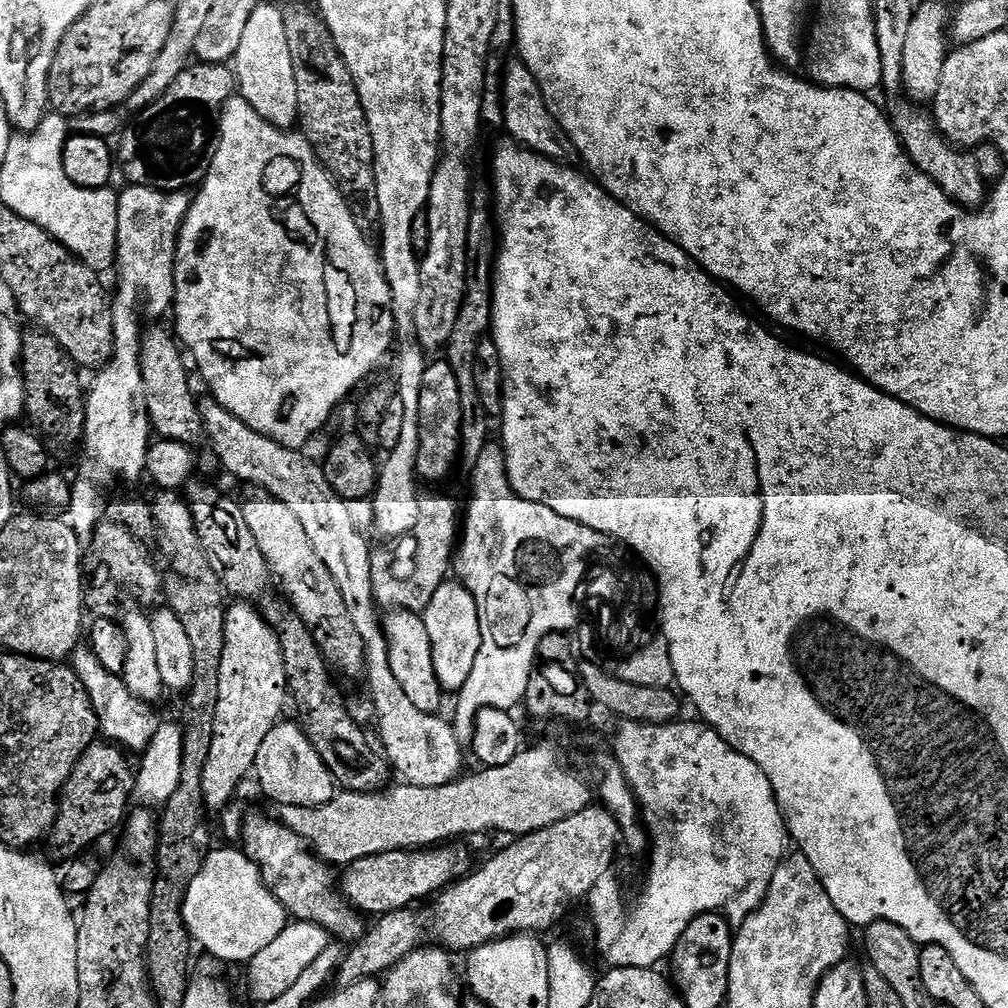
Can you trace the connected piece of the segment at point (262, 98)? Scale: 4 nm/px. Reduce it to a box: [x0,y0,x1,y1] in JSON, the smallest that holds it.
[234,2,298,130]

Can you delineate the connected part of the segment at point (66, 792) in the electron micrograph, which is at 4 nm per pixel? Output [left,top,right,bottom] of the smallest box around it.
[54,742,134,857]

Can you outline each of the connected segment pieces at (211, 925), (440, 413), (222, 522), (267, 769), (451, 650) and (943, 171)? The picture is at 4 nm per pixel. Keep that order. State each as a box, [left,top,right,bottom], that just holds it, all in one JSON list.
[[184,846,290,965],[416,359,462,484],[186,482,270,602],[254,722,338,808],[422,578,482,693],[890,102,986,210]]

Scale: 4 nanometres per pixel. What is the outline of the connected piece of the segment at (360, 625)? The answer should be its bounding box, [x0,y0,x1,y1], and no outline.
[199,399,464,789]

